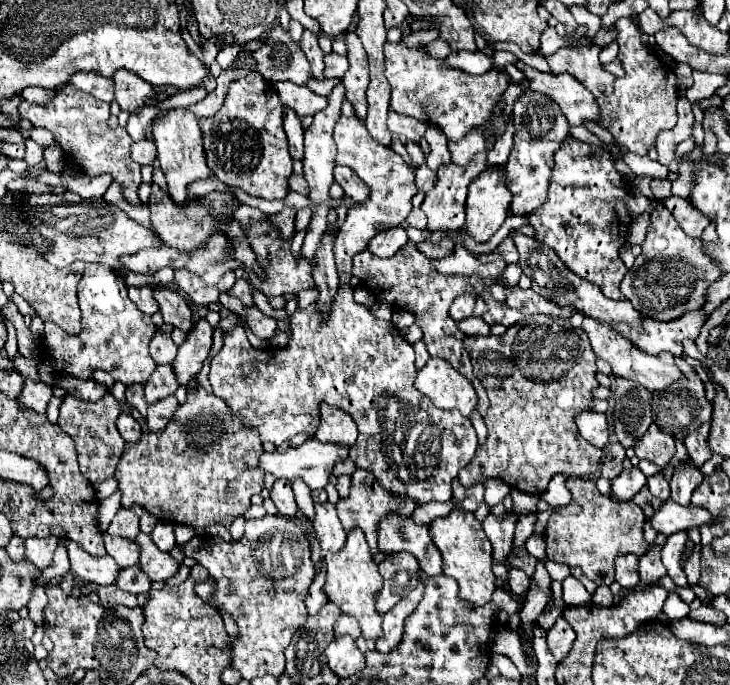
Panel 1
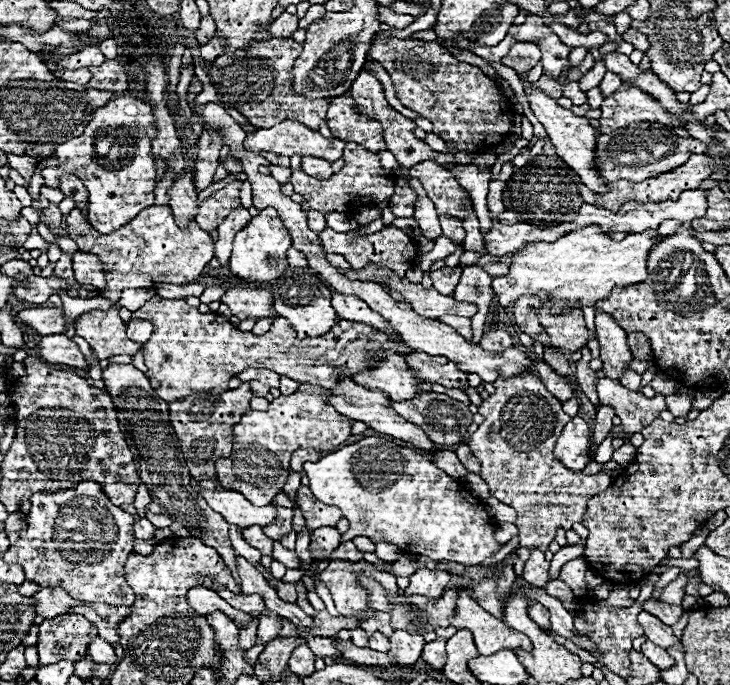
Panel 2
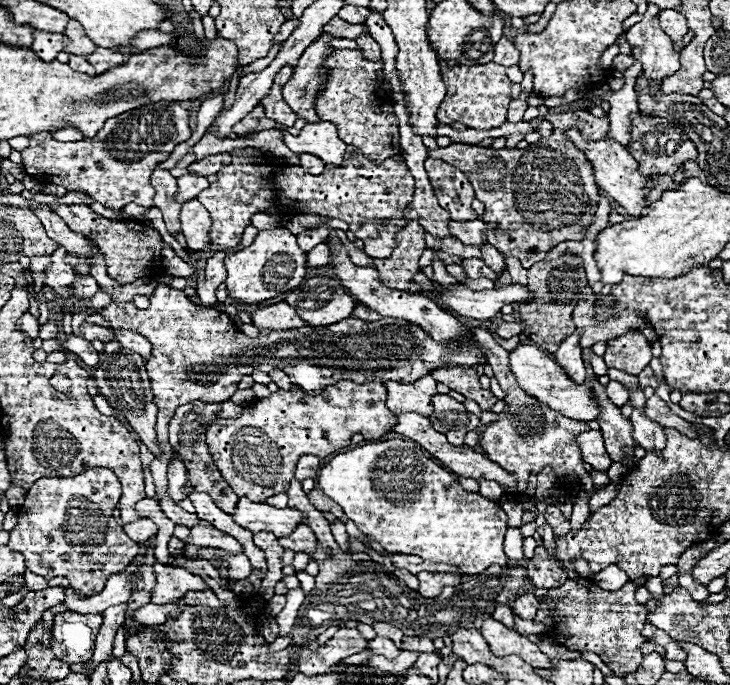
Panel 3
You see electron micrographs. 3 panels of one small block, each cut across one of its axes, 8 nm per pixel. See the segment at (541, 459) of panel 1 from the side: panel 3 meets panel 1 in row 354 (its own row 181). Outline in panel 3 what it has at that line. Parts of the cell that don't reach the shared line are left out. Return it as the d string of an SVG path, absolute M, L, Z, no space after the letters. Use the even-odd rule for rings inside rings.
M588 112L550 114L554 124L550 138L540 138L524 150L518 148L484 148L478 144L452 142L446 148L428 150L428 156L446 160L460 168L476 190L476 198L486 206L486 212L478 216L490 224L486 243L498 248L504 256L514 256L524 268L544 260L544 256L560 242L582 240L588 226L594 222L598 206L598 186L592 168L570 168L566 128L578 128L586 140L600 140L608 132L608 120L590 116Z

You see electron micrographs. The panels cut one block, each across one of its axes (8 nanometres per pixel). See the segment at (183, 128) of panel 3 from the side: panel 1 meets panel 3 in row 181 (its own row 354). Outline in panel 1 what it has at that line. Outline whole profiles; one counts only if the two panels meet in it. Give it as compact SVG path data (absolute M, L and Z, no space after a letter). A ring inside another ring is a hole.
M86 264L78 282L78 302L82 310L80 334L66 334L60 326L46 322L40 338L40 360L48 362L58 376L74 376L92 380L94 370L108 372L114 380L128 384L144 384L154 372L156 364L148 354L148 342L156 332L150 316L140 312L128 298L128 288L114 268L106 264Z

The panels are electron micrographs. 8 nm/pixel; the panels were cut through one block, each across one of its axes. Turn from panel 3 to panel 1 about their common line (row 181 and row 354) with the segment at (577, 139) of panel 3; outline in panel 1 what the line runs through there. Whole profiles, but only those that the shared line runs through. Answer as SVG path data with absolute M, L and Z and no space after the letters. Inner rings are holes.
M586 316L584 322L582 322L582 330L588 334L594 354L596 354L598 358L606 360L606 362L612 366L614 376L628 378L628 380L632 380L632 382L644 384L650 392L654 392L654 390L664 390L666 386L670 386L674 380L680 378L680 370L678 370L674 364L664 364L658 356L650 356L650 354L642 352L642 350L636 348L632 342L628 342L628 340L622 338L622 336L618 336L618 334L612 332L610 328L602 326L602 324L596 322L594 318L588 318L588 316Z

